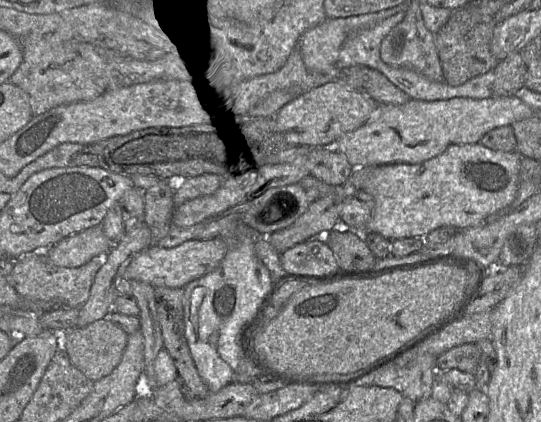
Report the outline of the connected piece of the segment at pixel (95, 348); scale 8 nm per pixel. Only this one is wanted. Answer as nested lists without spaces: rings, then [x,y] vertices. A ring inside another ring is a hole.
[[[107,319],[97,320],[83,328],[74,327],[59,334],[61,348],[64,349],[72,364],[93,382],[109,375],[119,365],[129,336]]]

